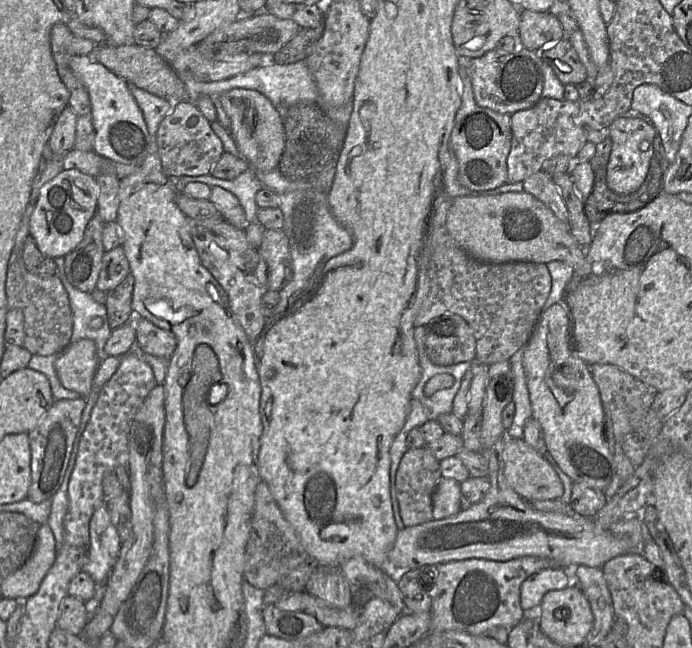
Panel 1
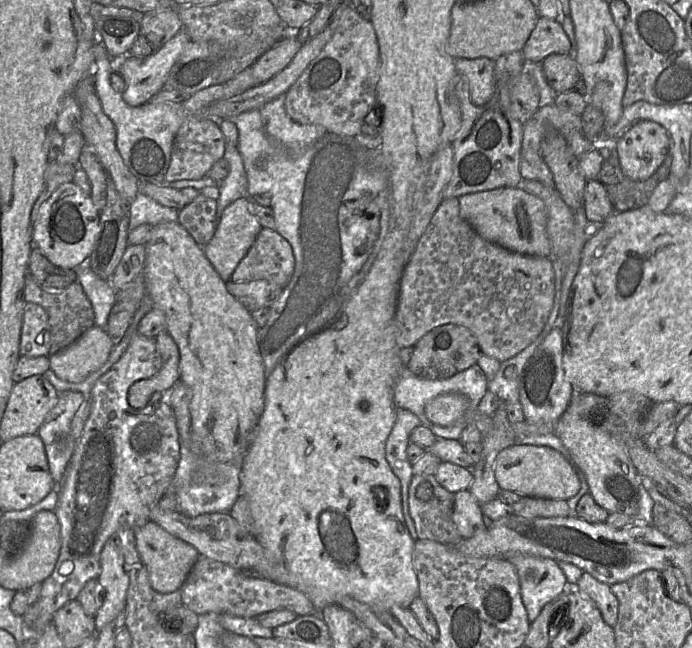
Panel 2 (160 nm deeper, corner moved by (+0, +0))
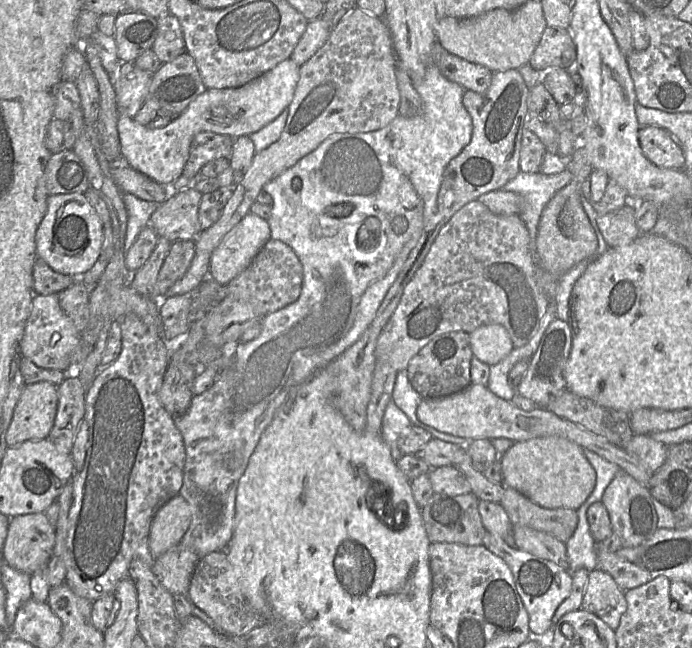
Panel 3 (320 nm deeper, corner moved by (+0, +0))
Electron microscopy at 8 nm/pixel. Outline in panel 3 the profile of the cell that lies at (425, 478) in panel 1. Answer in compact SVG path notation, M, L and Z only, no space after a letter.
M434 493L427 504L421 508L422 519L430 542L467 546L483 545L486 529L479 513L478 503L479 500L473 493L455 497Z

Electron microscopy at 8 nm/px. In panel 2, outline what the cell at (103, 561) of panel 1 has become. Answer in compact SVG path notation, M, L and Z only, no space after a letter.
M113 537L103 546L100 566L97 582L103 589L104 598L95 616L96 631L113 621L126 608L129 576L125 571L124 557Z

